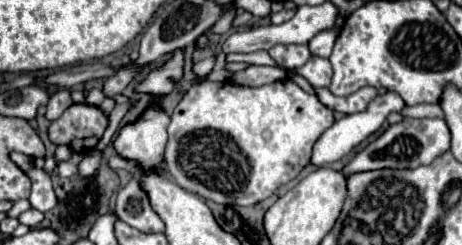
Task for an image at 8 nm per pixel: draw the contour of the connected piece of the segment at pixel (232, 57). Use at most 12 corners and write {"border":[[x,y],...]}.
{"border":[[266,50],[228,54],[226,62],[274,66]]}

